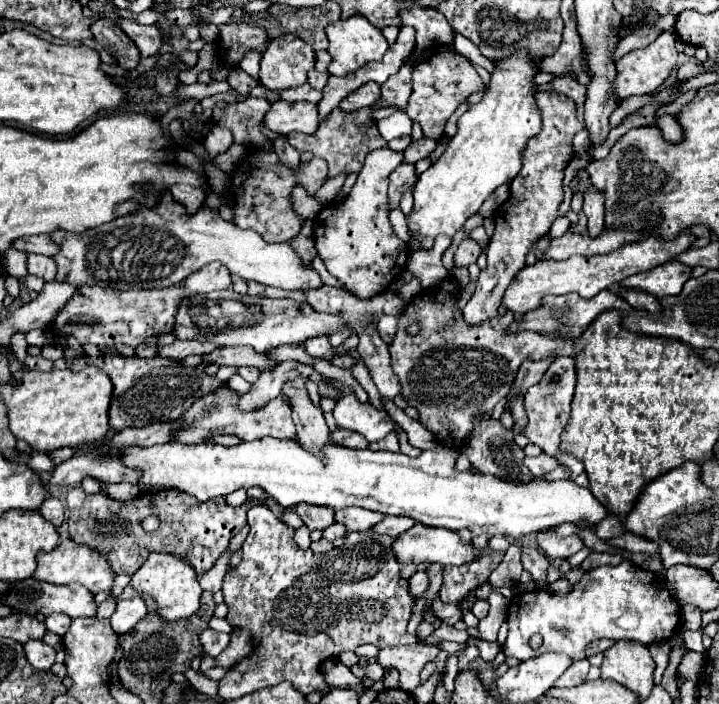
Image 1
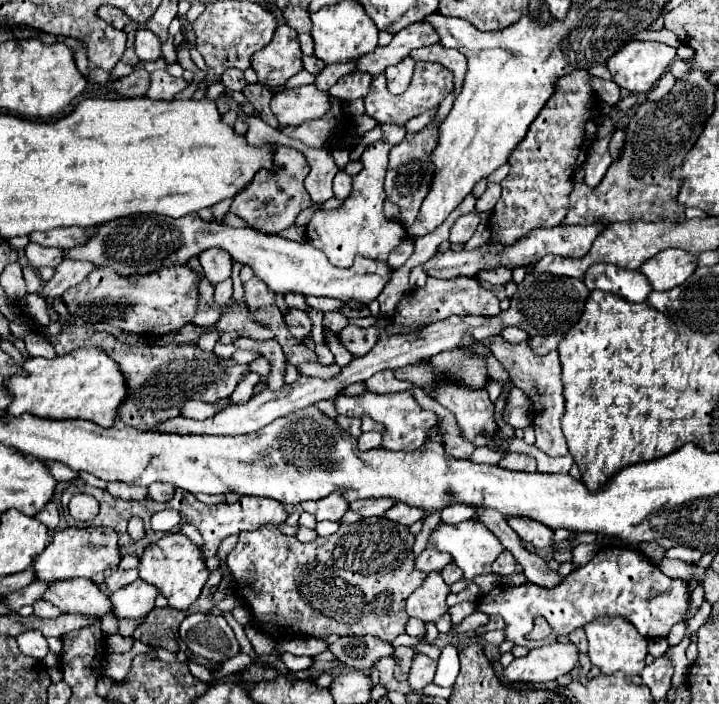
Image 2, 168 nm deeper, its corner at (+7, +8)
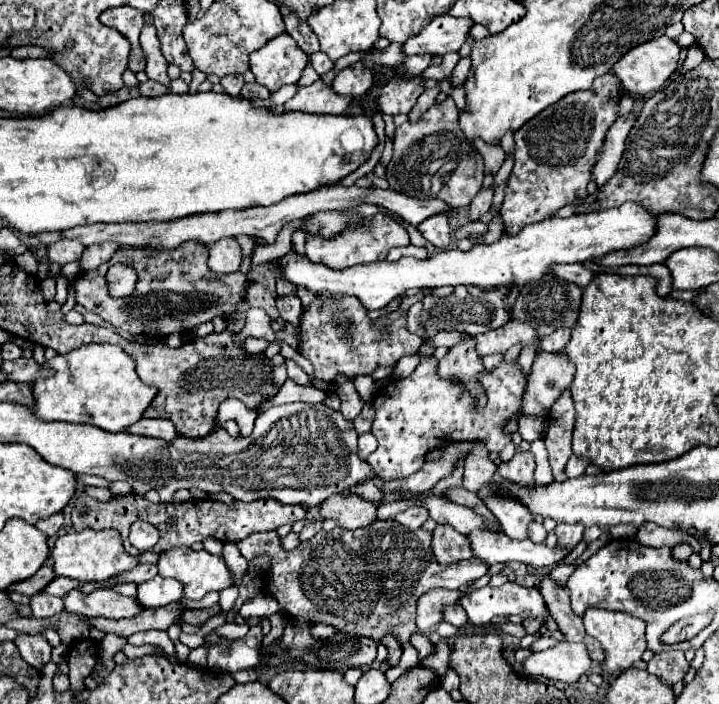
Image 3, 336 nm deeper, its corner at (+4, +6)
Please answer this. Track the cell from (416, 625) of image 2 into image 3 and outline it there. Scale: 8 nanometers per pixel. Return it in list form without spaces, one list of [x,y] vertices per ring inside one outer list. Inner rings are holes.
[[[412,634],[410,636],[410,642],[414,644],[414,648],[420,652],[420,658],[426,658],[428,654],[434,652],[434,644],[430,642],[428,636],[422,636],[422,634]]]

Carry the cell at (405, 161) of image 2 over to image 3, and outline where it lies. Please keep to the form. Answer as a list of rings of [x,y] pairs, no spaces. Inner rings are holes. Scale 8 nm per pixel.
[[[452,98],[432,106],[416,124],[402,124],[394,136],[394,156],[386,166],[390,190],[414,198],[440,198],[448,206],[468,206],[480,192],[484,178],[480,154],[470,152],[466,138],[458,130],[458,108]]]

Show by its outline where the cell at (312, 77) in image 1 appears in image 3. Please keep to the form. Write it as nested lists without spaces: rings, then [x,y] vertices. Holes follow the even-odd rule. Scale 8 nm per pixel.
[[[322,52],[312,54],[312,56],[310,56],[310,64],[312,64],[312,68],[314,68],[318,74],[324,74],[324,72],[328,72],[328,70],[334,66],[334,62],[332,62],[326,54],[322,54]]]

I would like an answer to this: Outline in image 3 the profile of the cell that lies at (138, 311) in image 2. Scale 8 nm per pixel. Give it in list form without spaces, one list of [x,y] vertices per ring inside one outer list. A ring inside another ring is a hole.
[[[186,242],[176,250],[158,250],[148,254],[142,248],[122,246],[110,262],[102,264],[98,270],[84,272],[70,282],[76,292],[76,302],[86,310],[98,314],[102,320],[130,334],[146,334],[156,338],[166,338],[174,332],[186,332],[194,326],[212,320],[214,316],[230,318],[236,312],[236,304],[244,298],[248,280],[242,272],[234,274],[214,274],[208,270],[208,250],[200,242]],[[114,264],[126,264],[138,272],[138,288],[128,298],[112,298],[108,292],[106,272]]]

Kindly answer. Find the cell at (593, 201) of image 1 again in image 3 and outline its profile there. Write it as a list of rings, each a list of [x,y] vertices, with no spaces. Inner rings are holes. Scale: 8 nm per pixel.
[[[626,114],[626,116],[620,116],[610,126],[610,130],[608,130],[608,134],[604,138],[604,144],[596,154],[596,164],[592,168],[592,180],[598,186],[606,184],[612,178],[612,174],[614,174],[620,158],[622,158],[626,136],[628,136],[632,124],[634,124],[634,116]]]

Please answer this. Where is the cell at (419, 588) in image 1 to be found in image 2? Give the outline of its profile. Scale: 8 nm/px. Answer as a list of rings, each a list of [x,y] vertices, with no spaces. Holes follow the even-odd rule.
[[[425,548],[419,554],[415,566],[423,572],[441,572],[449,562],[451,562],[451,556],[447,556],[447,552],[435,552],[433,548]]]

